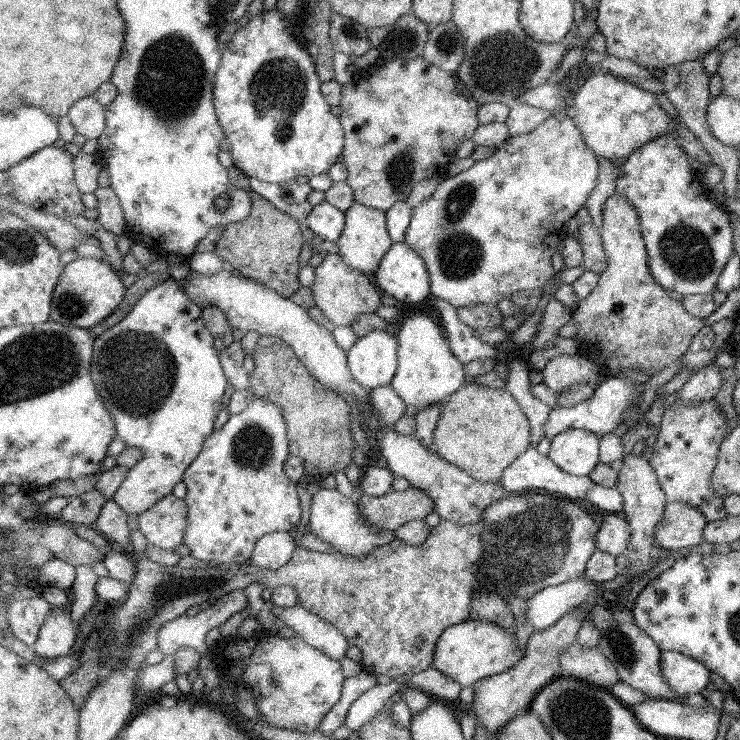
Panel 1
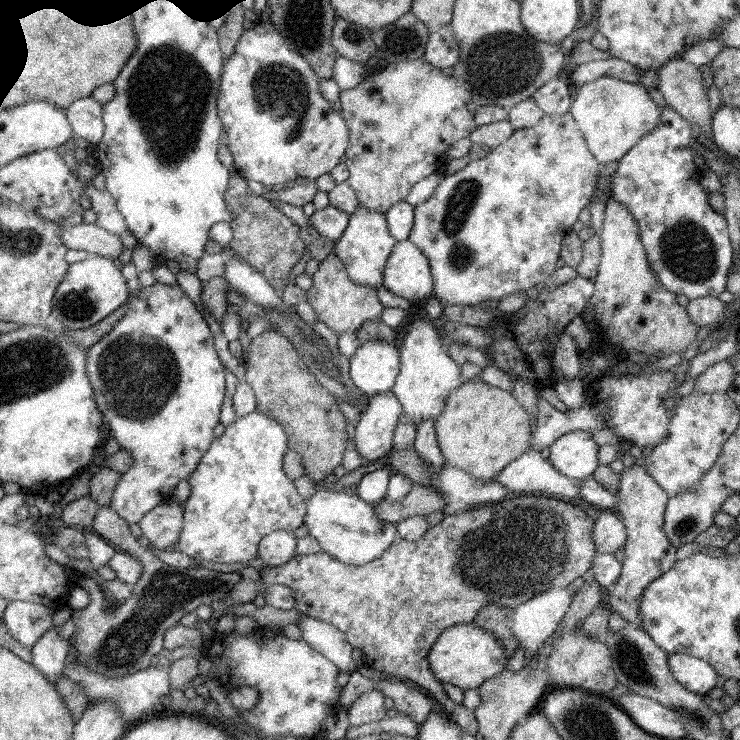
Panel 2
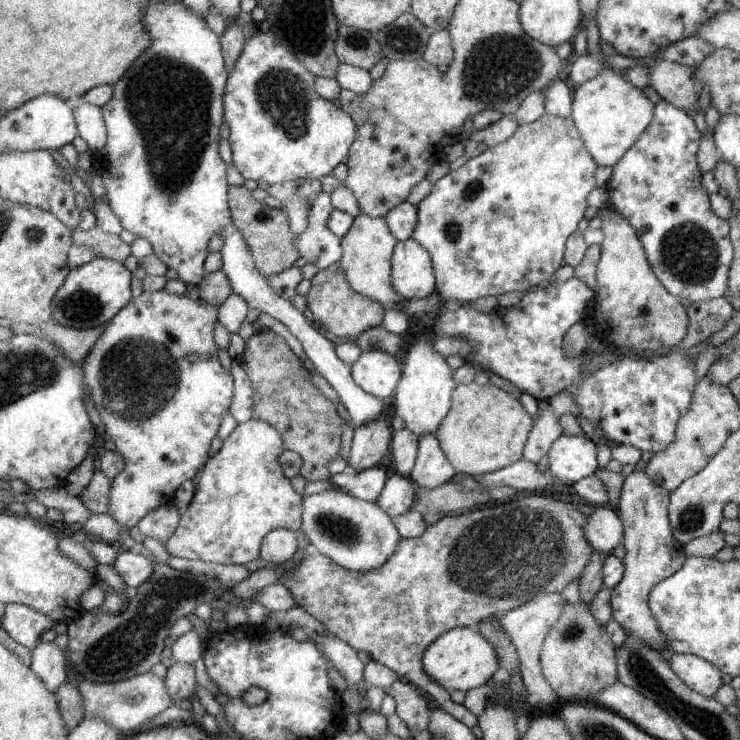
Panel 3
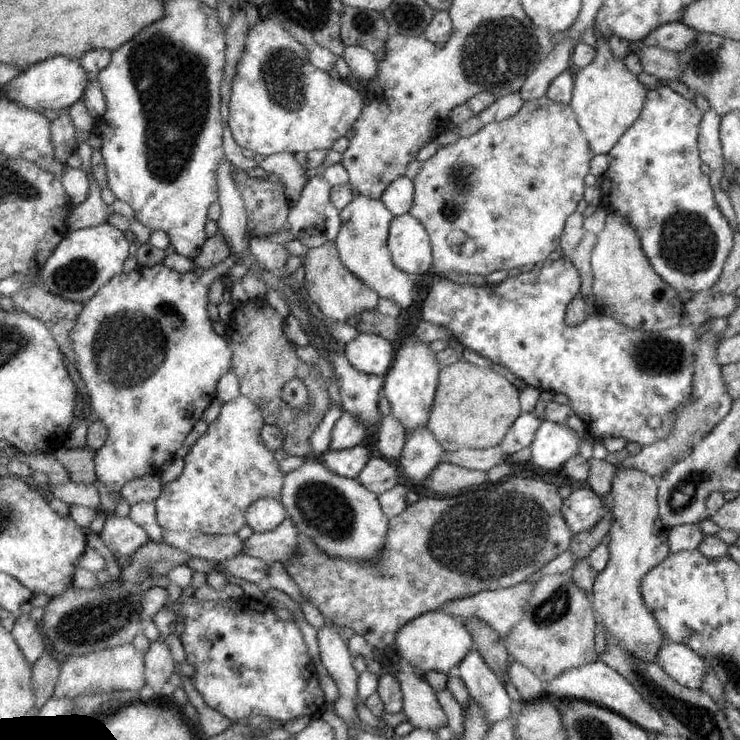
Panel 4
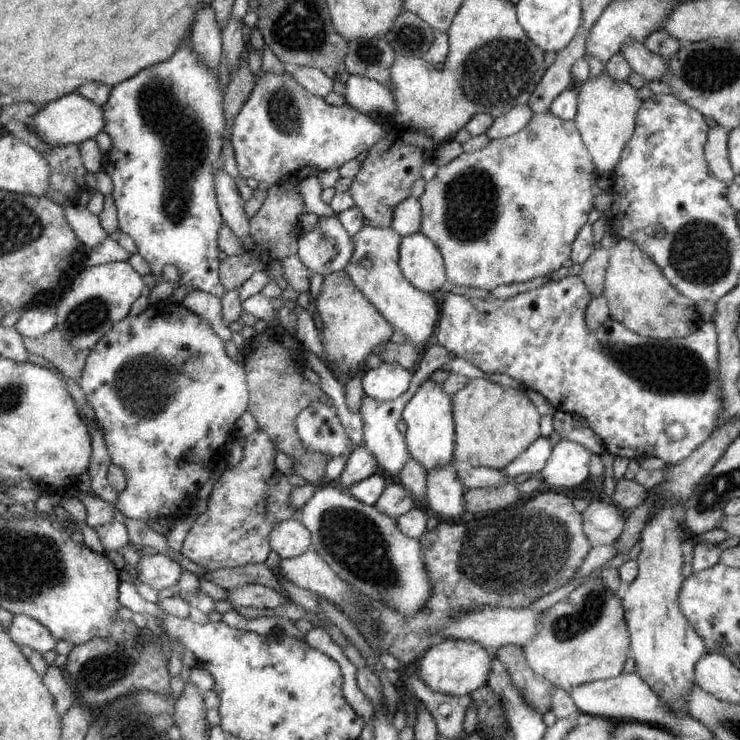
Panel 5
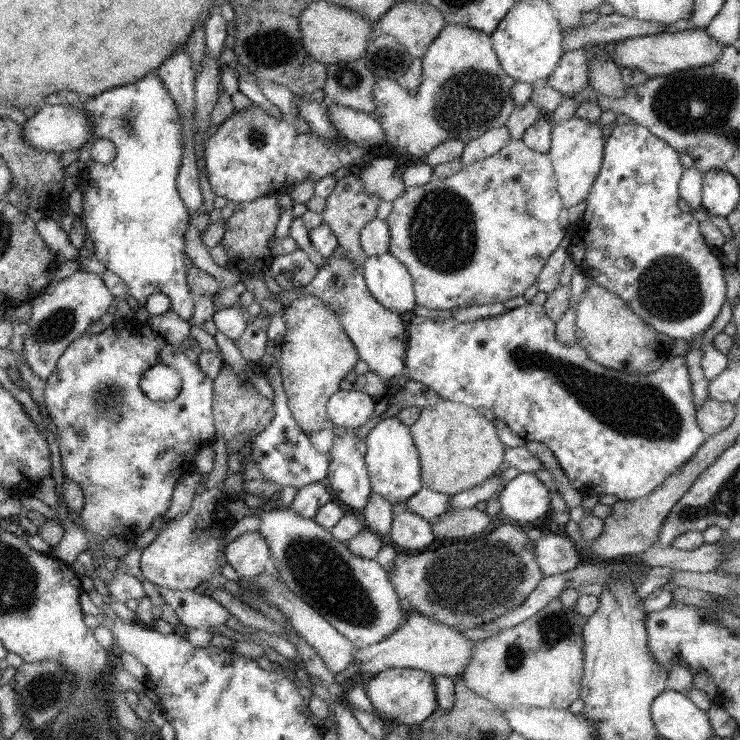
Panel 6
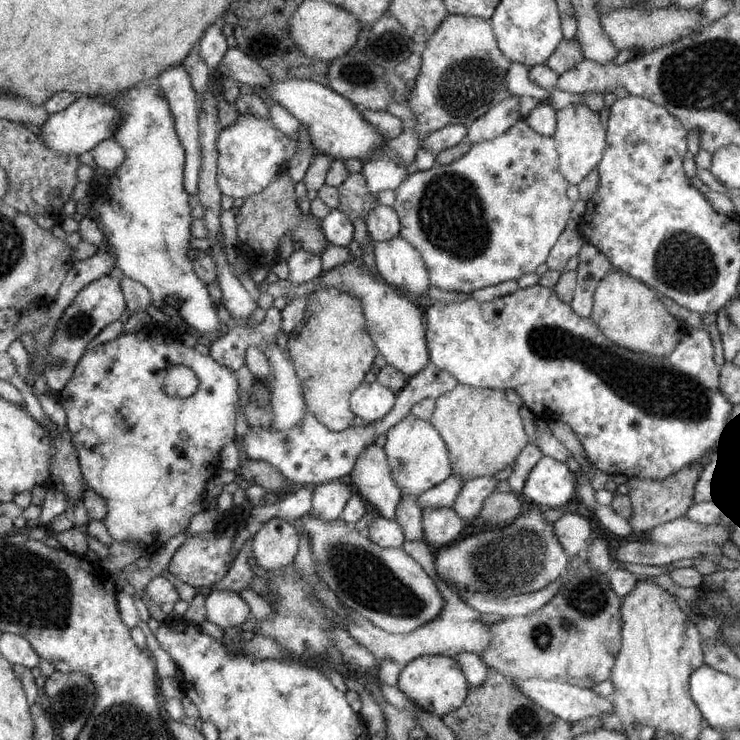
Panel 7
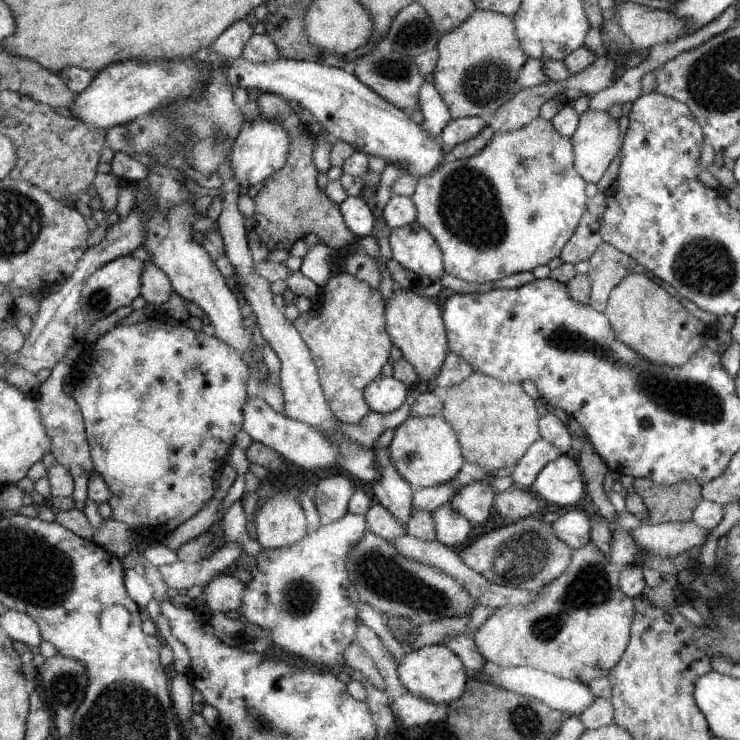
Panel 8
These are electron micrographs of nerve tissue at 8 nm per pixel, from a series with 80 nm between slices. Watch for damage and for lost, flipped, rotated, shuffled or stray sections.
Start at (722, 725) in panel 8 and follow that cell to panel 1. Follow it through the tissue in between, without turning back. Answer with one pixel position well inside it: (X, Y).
(683, 674)

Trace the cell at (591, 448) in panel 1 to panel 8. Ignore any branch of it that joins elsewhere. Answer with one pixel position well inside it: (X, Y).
(559, 484)

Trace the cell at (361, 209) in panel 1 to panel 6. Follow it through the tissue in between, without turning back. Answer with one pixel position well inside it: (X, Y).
(379, 335)

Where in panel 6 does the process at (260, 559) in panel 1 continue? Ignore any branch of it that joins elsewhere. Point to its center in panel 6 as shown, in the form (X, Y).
(250, 556)

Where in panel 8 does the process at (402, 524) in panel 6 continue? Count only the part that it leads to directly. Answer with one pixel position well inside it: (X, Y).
(452, 530)

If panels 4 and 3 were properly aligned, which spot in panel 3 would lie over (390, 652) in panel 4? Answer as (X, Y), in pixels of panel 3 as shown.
(410, 675)

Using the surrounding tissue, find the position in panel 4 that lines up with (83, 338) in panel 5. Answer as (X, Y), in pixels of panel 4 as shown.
(69, 299)

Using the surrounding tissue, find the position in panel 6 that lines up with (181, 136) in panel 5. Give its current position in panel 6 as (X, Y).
(153, 151)

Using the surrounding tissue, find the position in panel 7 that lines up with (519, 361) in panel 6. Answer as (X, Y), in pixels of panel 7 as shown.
(536, 341)

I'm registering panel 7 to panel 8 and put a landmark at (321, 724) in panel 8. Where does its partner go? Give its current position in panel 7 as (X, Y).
(321, 737)

